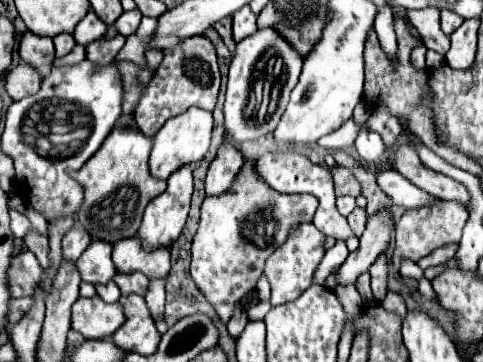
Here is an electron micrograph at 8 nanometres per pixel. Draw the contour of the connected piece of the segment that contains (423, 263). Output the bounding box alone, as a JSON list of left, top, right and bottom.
[418,244,458,270]

